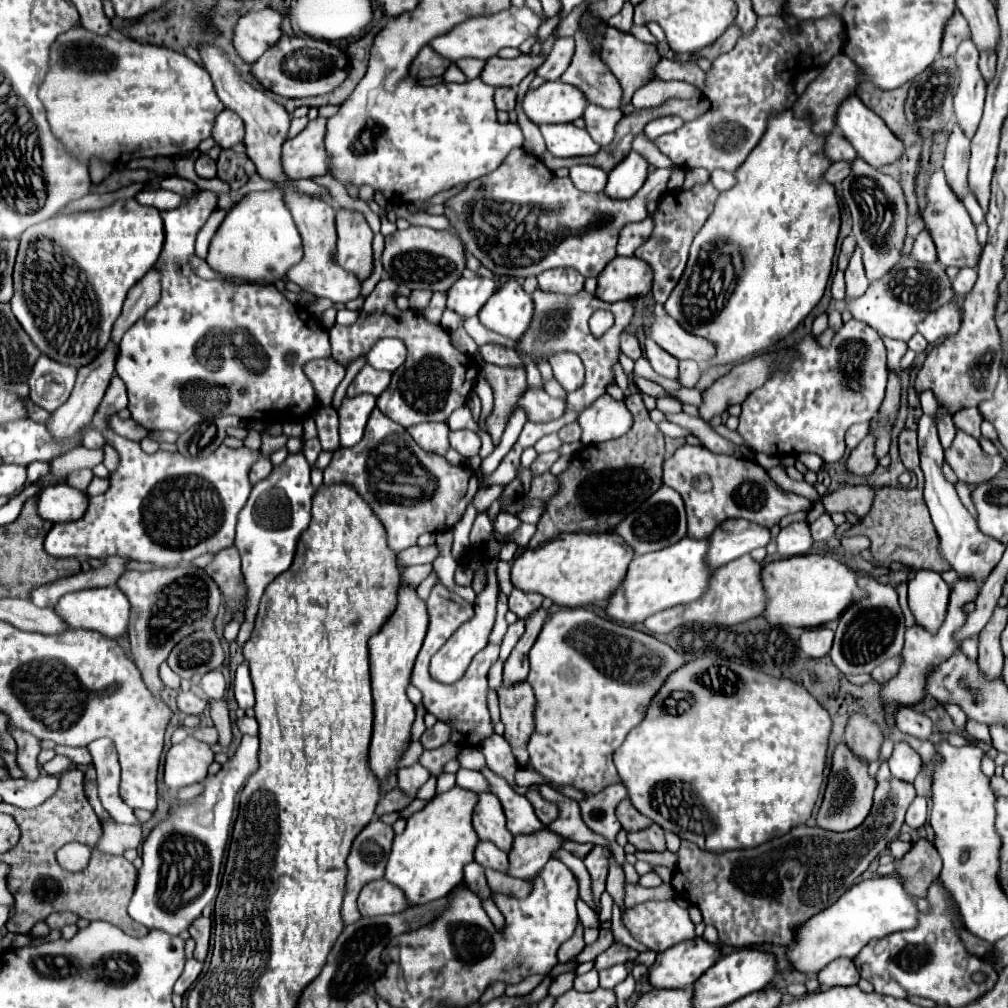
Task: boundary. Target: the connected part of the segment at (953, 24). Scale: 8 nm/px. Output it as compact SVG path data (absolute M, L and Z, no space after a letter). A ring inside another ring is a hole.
M954 11L954 15L948 19L948 25L944 27L944 37L942 37L942 57L952 57L956 53L958 43L968 37L968 23L962 17L960 11Z

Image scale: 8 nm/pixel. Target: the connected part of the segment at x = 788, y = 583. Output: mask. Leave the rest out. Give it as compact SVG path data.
M798 555L772 561L762 569L762 583L768 595L764 617L772 625L792 625L806 629L836 621L844 609L848 609L848 605L868 597L868 593L860 589L858 579L858 571L824 555Z

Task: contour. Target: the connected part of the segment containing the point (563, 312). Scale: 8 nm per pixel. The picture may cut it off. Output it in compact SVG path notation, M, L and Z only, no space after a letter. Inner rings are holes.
M534 291L532 295L534 299L534 319L538 319L538 349L536 345L530 345L530 341L534 341L534 337L526 335L524 343L518 343L526 353L532 355L532 359L536 357L546 357L548 351L574 351L576 355L580 355L584 367L586 367L586 383L590 387L590 401L598 399L600 395L604 395L606 385L614 379L612 375L612 365L618 361L618 337L624 331L624 327L630 323L632 319L632 305L628 301L620 301L620 303L604 303L598 297L588 295L586 291L580 291L578 295L554 295L554 293L544 293L544 291ZM598 309L606 309L612 311L614 315L614 325L600 337L594 339L594 335L590 333L588 327L588 319L592 317L594 311Z

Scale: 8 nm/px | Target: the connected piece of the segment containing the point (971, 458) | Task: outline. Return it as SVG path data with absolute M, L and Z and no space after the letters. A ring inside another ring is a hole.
M958 429L952 445L946 449L946 461L954 469L958 481L980 485L990 481L992 477L1002 471L1004 461L1000 457L992 457L980 449L980 443L968 435L966 431Z

